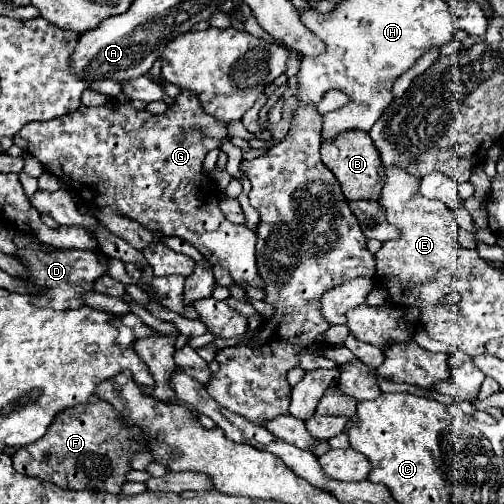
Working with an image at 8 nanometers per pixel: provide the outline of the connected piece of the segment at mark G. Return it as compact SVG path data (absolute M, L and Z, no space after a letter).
M181 91L181 93L173 99L173 103L167 107L167 111L165 111L165 113L159 113L159 115L153 115L153 113L149 113L147 109L137 111L137 109L131 105L131 101L121 103L121 101L117 101L117 99L109 99L107 103L103 103L103 105L99 105L99 107L85 107L85 105L83 105L81 109L77 109L77 113L67 113L65 117L57 117L57 119L53 119L53 121L33 121L33 123L25 125L25 127L21 129L19 135L29 143L29 145L27 145L27 151L29 151L33 157L37 157L37 159L41 161L41 165L43 165L51 175L59 177L59 179L63 181L63 185L67 185L67 187L71 187L71 189L77 189L77 193L79 193L79 197L81 197L83 201L93 201L97 207L113 205L113 207L117 207L117 211L119 211L123 217L129 217L129 219L133 219L133 221L145 225L145 227L151 229L151 231L161 231L161 233L167 235L167 237L179 237L179 239L187 241L187 243L193 245L211 265L221 265L221 267L225 267L225 269L233 275L233 279L235 279L237 285L241 285L241 283L243 283L243 285L253 285L253 287L261 287L261 285L263 285L261 277L257 275L257 263L255 263L255 243L257 243L255 233L253 233L251 229L247 229L245 225L233 225L233 223L229 223L229 221L225 219L225 215L219 211L219 199L217 199L217 197L219 197L219 189L215 189L215 185L213 185L213 183L209 181L209 177L203 173L203 159L205 159L205 155L207 155L211 149L219 149L219 147L221 147L221 141L227 139L227 125L225 125L223 121L217 121L215 117L209 117L209 115L203 111L203 107L201 107L199 99L195 97L195 93Z

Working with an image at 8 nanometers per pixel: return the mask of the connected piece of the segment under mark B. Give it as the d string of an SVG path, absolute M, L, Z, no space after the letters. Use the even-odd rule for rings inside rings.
M347 131L337 135L333 141L321 145L321 161L329 167L329 171L341 183L341 189L349 201L357 199L371 199L379 201L381 189L385 185L385 171L379 159L379 153L365 131Z

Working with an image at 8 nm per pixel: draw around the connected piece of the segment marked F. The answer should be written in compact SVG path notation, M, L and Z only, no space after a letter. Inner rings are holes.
M93 401L63 409L49 425L45 437L15 451L15 471L43 481L51 481L63 489L95 489L107 493L121 493L127 471L131 471L131 457L139 451L147 451L147 441L141 429L123 427L115 409L105 401ZM129 435L129 449L125 451L119 437Z

